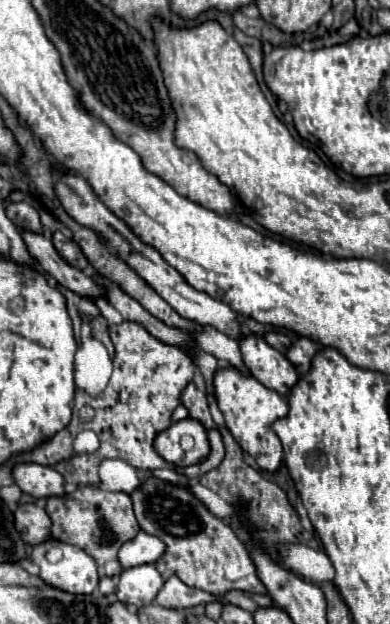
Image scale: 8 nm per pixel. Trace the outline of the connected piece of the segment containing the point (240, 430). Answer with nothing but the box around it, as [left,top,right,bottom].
[214,367,288,471]

